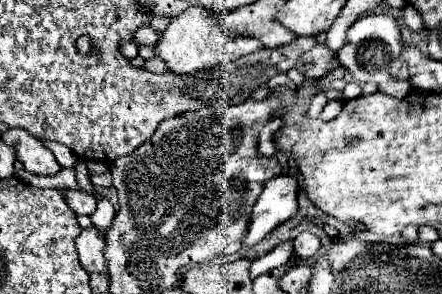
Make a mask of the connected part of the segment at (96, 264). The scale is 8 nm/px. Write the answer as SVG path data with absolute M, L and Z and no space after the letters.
M95 225L83 229L75 241L79 261L89 273L107 273L105 269L105 233Z

